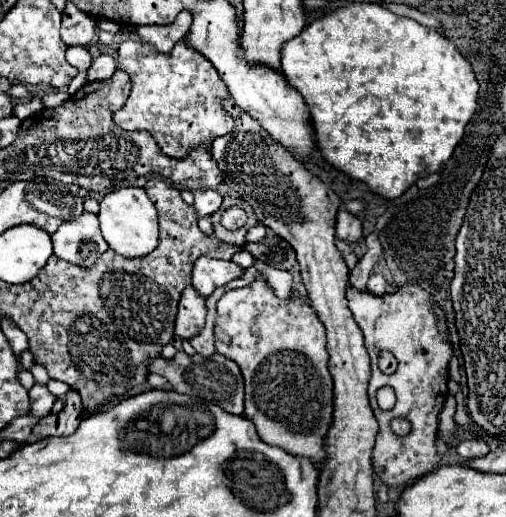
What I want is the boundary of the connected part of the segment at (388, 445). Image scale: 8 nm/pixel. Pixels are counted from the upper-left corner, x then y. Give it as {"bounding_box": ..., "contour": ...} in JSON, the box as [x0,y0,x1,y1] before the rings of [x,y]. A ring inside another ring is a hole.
{"bounding_box":[347,284,453,490],"contour":[[[403,284],[397,292],[385,296],[373,296],[371,292],[359,292],[355,288],[349,288],[347,300],[353,318],[363,332],[365,348],[373,362],[369,400],[379,422],[373,450],[373,468],[389,488],[405,490],[441,466],[441,456],[437,454],[435,440],[439,432],[439,412],[447,398],[447,366],[453,356],[453,346],[451,342],[445,342],[437,330],[437,316],[433,312],[433,306],[437,304],[435,296],[415,284]],[[381,350],[389,350],[391,354],[395,354],[399,362],[397,372],[383,374],[379,370],[377,354]],[[383,386],[391,386],[397,394],[397,404],[389,412],[379,410],[375,400],[377,390]],[[397,416],[411,422],[411,432],[407,436],[397,436],[393,430],[389,430],[389,422]]]}

